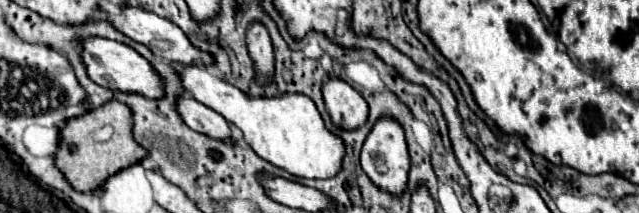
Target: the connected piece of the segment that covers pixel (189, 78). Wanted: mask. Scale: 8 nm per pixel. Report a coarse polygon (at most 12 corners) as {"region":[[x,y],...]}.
{"region":[[205,67],[183,87],[265,161],[331,179],[345,143],[301,93],[251,97]]}

